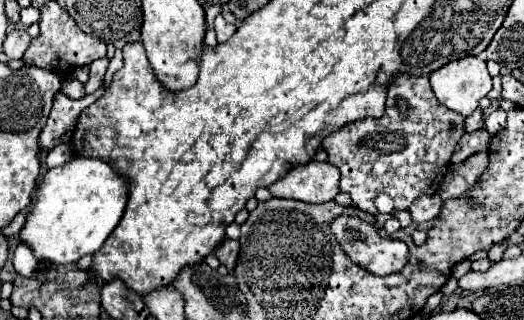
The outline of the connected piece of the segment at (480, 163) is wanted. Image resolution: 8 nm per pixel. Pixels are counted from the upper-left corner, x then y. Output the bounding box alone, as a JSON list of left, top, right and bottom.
[439,152,489,202]

